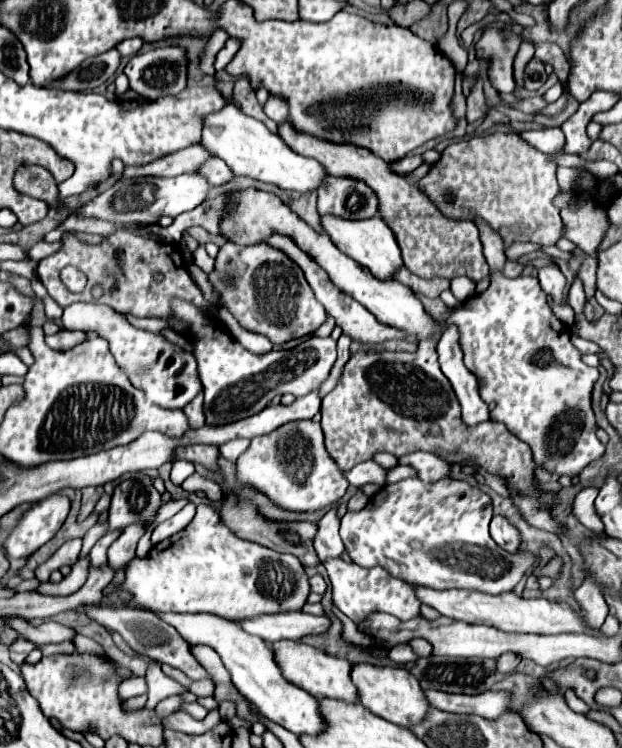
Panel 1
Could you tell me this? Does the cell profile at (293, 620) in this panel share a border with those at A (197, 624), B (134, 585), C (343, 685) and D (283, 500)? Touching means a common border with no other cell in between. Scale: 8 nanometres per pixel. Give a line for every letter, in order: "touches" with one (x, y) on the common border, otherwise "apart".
A: touches (252, 634)
B: touches (268, 613)
C: touches (283, 640)
D: apart

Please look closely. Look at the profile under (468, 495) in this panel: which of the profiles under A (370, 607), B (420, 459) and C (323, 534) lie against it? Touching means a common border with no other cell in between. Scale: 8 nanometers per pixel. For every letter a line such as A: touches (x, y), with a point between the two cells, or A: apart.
A: touches (385, 569)
B: touches (430, 483)
C: touches (340, 535)

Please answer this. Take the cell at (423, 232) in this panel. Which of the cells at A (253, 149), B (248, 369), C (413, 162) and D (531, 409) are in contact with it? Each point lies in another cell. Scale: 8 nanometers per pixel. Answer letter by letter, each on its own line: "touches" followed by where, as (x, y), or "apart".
A: touches (303, 154)
B: apart
C: touches (395, 172)
D: touches (482, 249)

